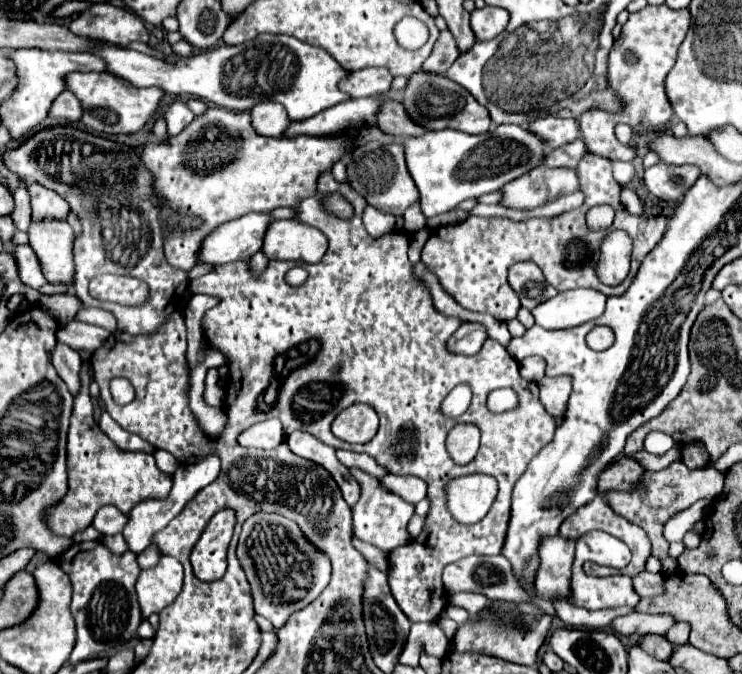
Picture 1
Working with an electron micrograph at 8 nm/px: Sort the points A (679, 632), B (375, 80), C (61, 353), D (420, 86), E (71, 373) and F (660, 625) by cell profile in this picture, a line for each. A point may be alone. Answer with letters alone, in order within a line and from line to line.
A
B
C E
D
F

